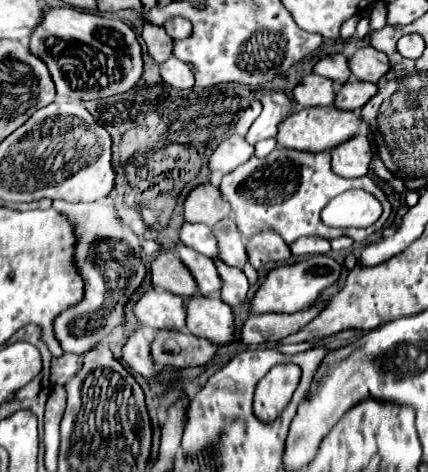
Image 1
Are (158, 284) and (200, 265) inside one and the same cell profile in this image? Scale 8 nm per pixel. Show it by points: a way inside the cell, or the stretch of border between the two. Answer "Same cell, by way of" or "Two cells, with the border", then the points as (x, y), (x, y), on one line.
Two cells, with the border (173, 248), (176, 255), (179, 255), (183, 264), (191, 271), (193, 278), (198, 282), (198, 295)

